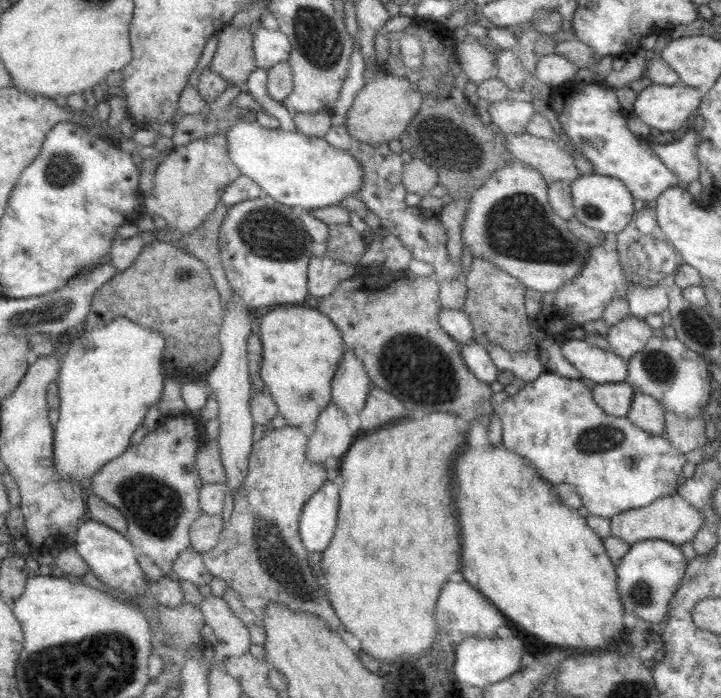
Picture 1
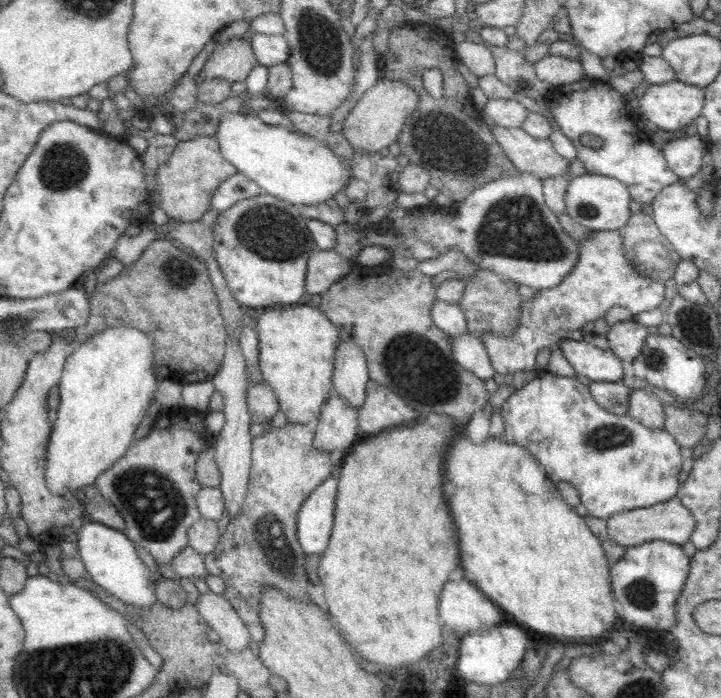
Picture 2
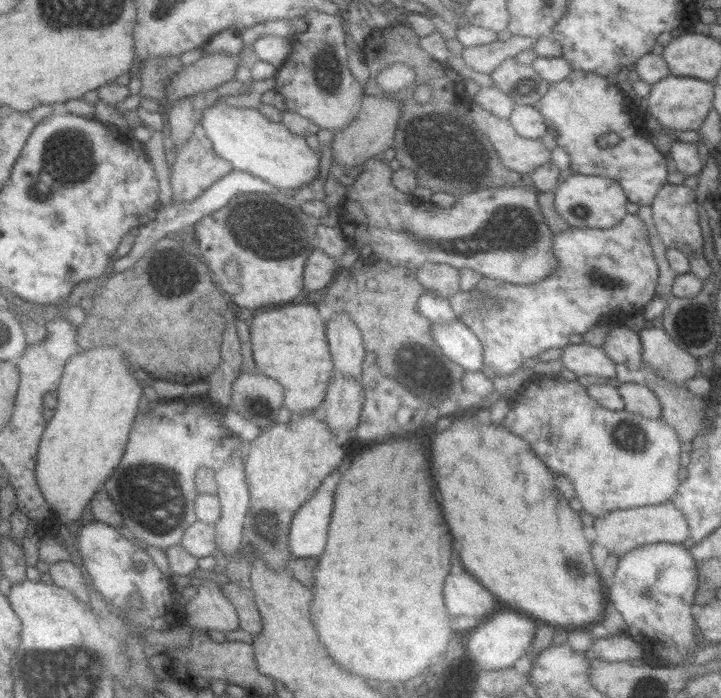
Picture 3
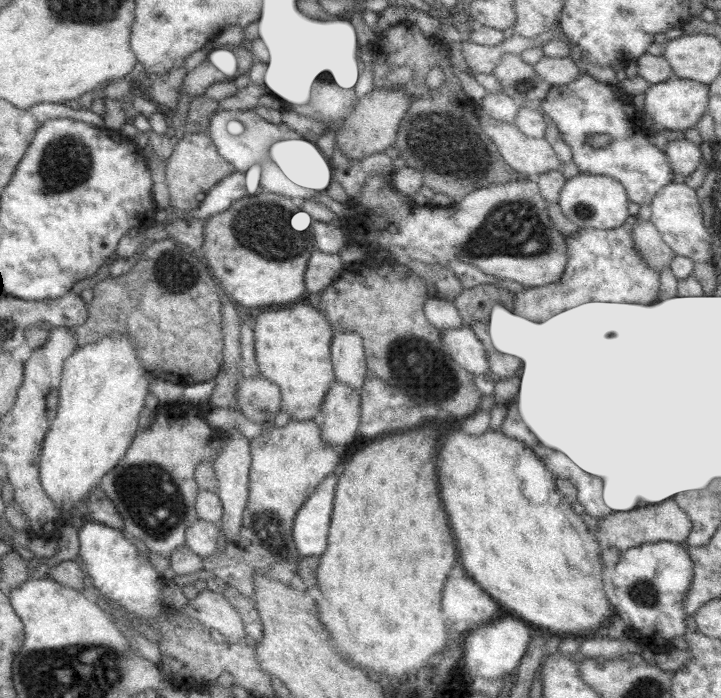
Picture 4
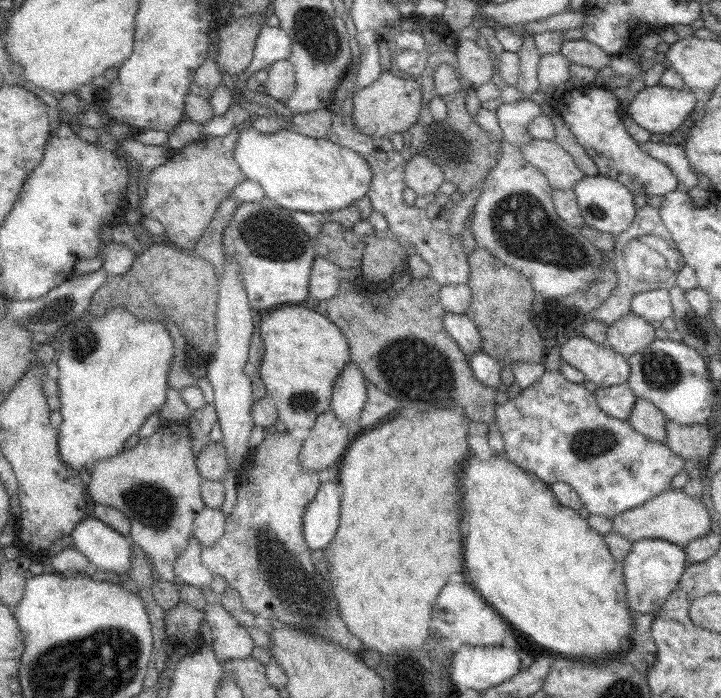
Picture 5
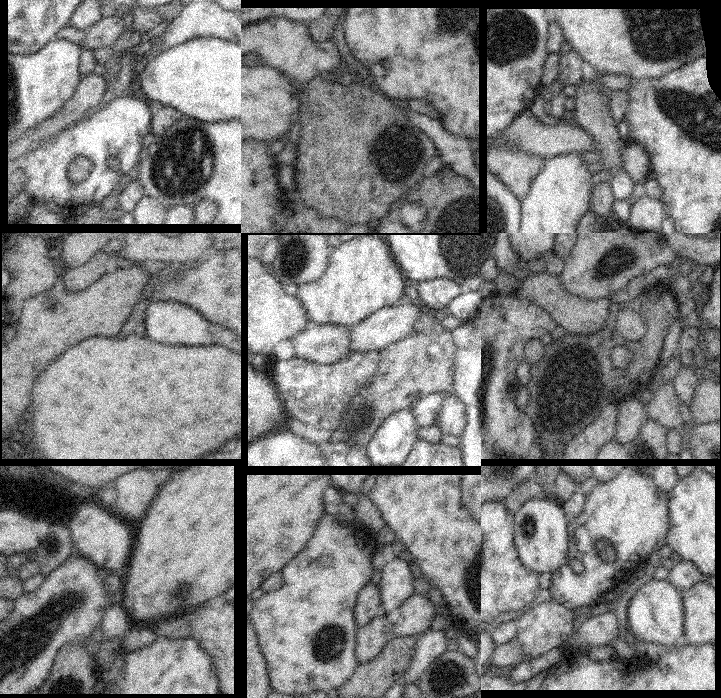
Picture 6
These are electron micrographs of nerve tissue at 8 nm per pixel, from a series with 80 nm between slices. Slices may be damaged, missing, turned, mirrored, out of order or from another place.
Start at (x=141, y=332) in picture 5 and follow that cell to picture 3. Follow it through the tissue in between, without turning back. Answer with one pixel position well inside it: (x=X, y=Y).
(x=98, y=398)

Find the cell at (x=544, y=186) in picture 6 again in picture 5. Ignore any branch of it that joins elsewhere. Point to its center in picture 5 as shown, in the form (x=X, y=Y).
(x=308, y=175)

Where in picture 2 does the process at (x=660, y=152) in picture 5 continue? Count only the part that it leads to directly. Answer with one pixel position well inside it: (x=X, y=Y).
(x=684, y=156)

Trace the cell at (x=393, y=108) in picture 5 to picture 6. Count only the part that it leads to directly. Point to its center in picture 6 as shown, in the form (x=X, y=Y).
(x=579, y=316)

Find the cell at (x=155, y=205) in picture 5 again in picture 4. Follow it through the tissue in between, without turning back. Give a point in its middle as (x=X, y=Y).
(x=194, y=168)

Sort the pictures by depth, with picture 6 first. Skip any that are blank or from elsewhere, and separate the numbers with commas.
6, 3, 4, 2, 1, 5

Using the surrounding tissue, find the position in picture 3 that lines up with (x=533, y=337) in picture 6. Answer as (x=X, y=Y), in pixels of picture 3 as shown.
(x=387, y=177)

